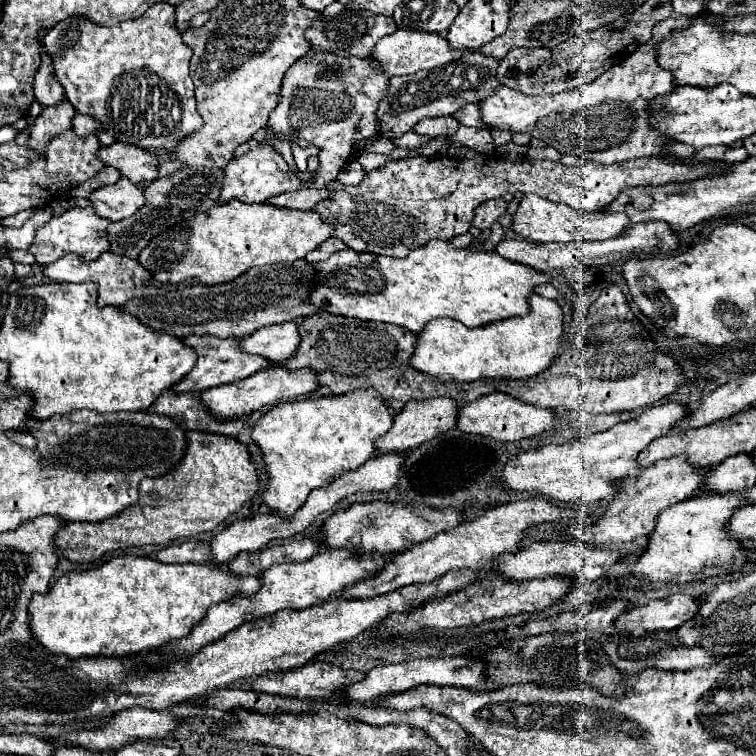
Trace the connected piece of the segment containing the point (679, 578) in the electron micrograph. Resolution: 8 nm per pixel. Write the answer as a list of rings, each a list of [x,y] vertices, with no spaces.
[[[705,490],[703,496],[693,496],[663,510],[657,518],[657,530],[649,536],[647,552],[633,564],[635,578],[679,584],[743,570],[745,560],[741,560],[741,552],[745,548],[737,538],[725,532],[729,518],[743,504],[745,498],[739,494],[717,494]]]

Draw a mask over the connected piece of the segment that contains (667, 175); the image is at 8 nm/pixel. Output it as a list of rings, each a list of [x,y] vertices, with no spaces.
[[[415,156],[415,158],[405,158],[405,160],[399,160],[399,162],[387,162],[383,168],[371,170],[369,174],[365,174],[365,178],[357,186],[343,186],[337,180],[329,182],[325,188],[331,192],[331,196],[317,202],[317,206],[313,210],[319,212],[323,222],[335,226],[333,238],[347,244],[347,248],[353,248],[357,252],[373,252],[373,254],[385,254],[385,256],[393,256],[393,258],[405,258],[407,250],[421,248],[433,238],[451,240],[455,236],[467,234],[467,230],[471,228],[475,206],[479,206],[485,200],[499,198],[507,192],[509,194],[515,194],[515,192],[529,194],[531,192],[531,194],[537,194],[537,196],[551,200],[551,202],[563,202],[563,204],[577,208],[581,212],[609,212],[605,210],[605,206],[611,204],[623,188],[657,186],[657,184],[673,182],[673,178],[687,180],[687,178],[697,178],[701,174],[713,174],[713,172],[721,172],[721,170],[727,170],[727,166],[717,164],[715,168],[711,168],[711,166],[703,166],[699,162],[695,162],[695,164],[675,164],[675,162],[669,162],[669,160],[655,158],[655,156],[653,158],[637,158],[637,160],[612,165],[586,161],[579,168],[565,168],[559,162],[535,160],[535,158],[529,158],[529,156],[523,158],[523,160],[517,160],[517,162],[509,162],[501,156],[495,156],[495,158],[477,156],[477,158],[471,158],[471,160],[449,158],[449,156],[439,156],[439,158],[427,160],[427,158]]]

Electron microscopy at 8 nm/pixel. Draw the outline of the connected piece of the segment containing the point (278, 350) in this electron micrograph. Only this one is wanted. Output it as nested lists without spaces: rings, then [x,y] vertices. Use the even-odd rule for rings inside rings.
[[[283,322],[281,326],[265,326],[263,330],[241,338],[239,350],[269,358],[273,362],[281,362],[293,356],[293,350],[297,350],[297,342],[297,324]]]

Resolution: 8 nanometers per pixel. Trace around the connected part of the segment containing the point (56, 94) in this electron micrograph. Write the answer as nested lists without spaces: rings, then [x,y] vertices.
[[[41,48],[41,56],[41,66],[35,74],[35,100],[41,104],[41,108],[49,108],[61,104],[65,100],[65,94],[61,90],[61,84],[49,74],[49,56],[45,54],[45,48]]]

